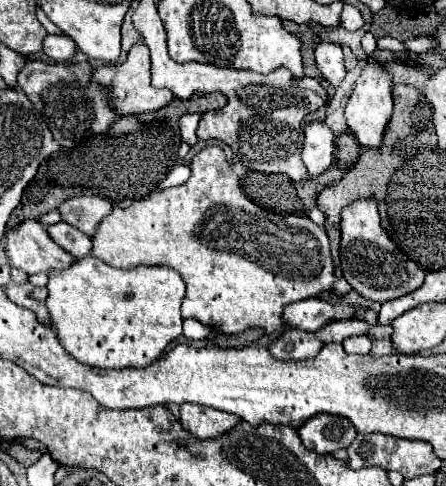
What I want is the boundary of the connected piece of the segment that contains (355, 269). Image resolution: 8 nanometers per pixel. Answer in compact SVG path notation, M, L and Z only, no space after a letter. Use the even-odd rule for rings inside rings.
M374 197L356 199L350 205L346 205L342 209L340 231L342 231L340 239L342 275L358 295L366 297L368 301L386 303L422 285L424 271L406 253L402 253L396 247L396 243L390 239L388 231L382 227L378 215L378 201Z

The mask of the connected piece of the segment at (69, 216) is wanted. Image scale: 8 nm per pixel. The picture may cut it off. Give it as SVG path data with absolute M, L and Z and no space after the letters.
M72 197L58 207L58 213L64 223L80 229L86 235L94 235L94 225L98 225L98 221L110 213L110 209L112 205L100 197Z

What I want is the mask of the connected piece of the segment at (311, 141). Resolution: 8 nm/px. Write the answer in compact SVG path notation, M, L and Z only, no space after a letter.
M310 121L304 127L302 161L308 167L308 177L320 175L334 161L334 131L324 121Z

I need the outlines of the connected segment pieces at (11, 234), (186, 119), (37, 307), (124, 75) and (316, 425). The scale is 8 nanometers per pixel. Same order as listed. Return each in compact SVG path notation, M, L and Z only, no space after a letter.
M24 221L4 235L4 251L10 267L22 269L28 275L50 271L50 269L64 269L74 261L70 253L60 249L46 229L36 221Z
M184 115L180 119L180 135L190 145L194 145L198 141L198 137L196 137L198 123L200 123L200 115Z
M8 283L6 285L6 295L17 305L34 311L42 323L50 325L45 306L46 287L34 287L30 283L22 283L22 285Z
M142 41L132 45L128 59L124 63L116 65L116 67L102 65L92 73L92 77L94 77L94 81L98 81L100 85L104 85L112 91L112 105L120 115L156 111L156 109L162 109L164 105L170 105L170 101L174 99L170 89L154 89L150 85L150 51Z
M318 413L300 427L302 443L316 453L334 453L340 447L350 447L356 435L350 421L332 413Z

